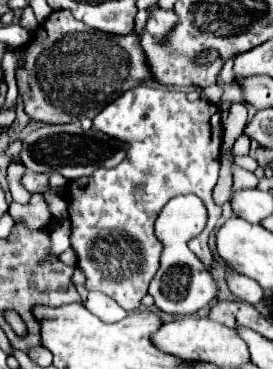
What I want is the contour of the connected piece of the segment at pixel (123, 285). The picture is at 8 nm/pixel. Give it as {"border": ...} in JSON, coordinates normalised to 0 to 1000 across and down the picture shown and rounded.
{"border":[[[487,236],[480,247],[429,263],[399,279],[348,322],[348,355],[385,355],[392,366],[465,382],[473,409],[443,447],[421,458],[363,458],[333,480],[267,485],[253,501],[253,593],[260,593],[260,664],[282,686],[282,724],[319,745],[311,778],[326,789],[370,789],[407,799],[458,843],[487,843],[516,827],[524,799],[538,794],[546,762],[582,729],[597,659],[568,642],[568,593],[604,550],[641,528],[707,523],[751,545],[766,572],[758,615],[736,637],[692,653],[692,675],[758,718],[780,724],[780,686],[766,680],[766,637],[788,621],[810,561],[780,545],[773,518],[795,496],[802,474],[802,431],[817,393],[817,339],[810,339],[810,295],[766,274],[692,274],[670,247],[612,247],[568,236]]]}

